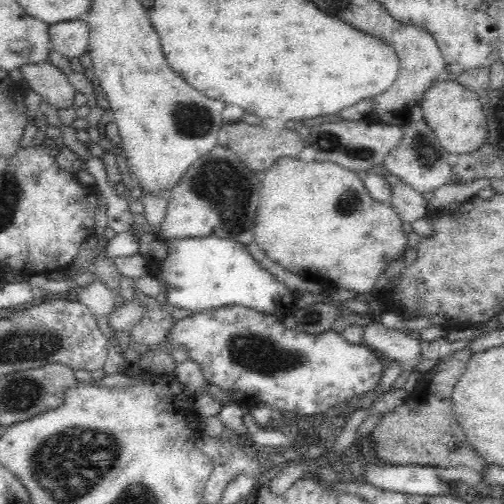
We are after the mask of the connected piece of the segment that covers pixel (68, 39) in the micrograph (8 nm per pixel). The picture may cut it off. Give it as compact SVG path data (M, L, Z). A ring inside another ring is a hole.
M76 19L49 25L48 37L54 50L70 60L87 53L89 32L88 23Z

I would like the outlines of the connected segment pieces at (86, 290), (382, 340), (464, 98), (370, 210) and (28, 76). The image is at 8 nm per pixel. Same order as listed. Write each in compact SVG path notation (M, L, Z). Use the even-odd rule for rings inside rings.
M94 281L85 287L78 287L77 300L92 313L92 317L96 317L96 322L102 332L108 332L108 326L106 326L106 320L109 320L109 316L120 306L125 304L125 300L119 303L119 299L122 296L119 293L119 289L111 290L102 281Z
M375 321L363 324L362 344L401 364L424 370L426 366L420 362L420 339L408 331L390 329Z
M450 78L436 80L428 87L417 104L415 113L434 131L446 152L460 155L472 152L482 146L484 138L489 134L487 116L482 110L482 103L476 92Z
M280 158L264 172L260 206L257 208L253 241L276 264L310 281L324 283L332 289L344 288L354 293L375 291L374 283L384 266L406 251L406 236L402 219L389 204L381 204L370 197L356 171L330 161L302 162L294 158Z
M46 61L38 64L28 64L18 66L18 70L21 71L24 78L23 88L30 88L36 94L41 96L41 100L51 104L56 109L63 109L72 107L74 104L74 95L77 93L76 89L68 83L68 79L64 72L56 68L53 64Z

